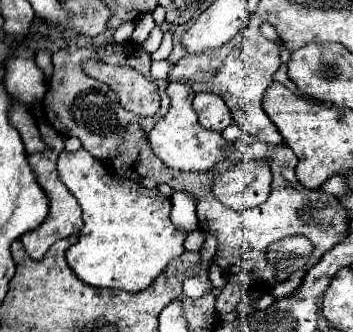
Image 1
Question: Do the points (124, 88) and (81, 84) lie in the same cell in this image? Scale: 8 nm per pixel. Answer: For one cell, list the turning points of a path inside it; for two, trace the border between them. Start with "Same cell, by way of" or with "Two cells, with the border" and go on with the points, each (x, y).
Two cells, with the border (89, 61), (83, 64), (84, 71), (90, 77), (106, 83), (116, 93), (117, 98), (120, 100), (120, 105), (124, 109), (142, 117), (152, 117)

